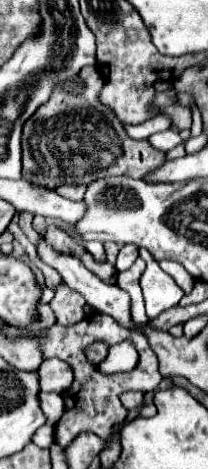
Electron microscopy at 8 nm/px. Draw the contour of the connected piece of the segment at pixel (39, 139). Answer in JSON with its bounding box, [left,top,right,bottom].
[23,67,165,189]

